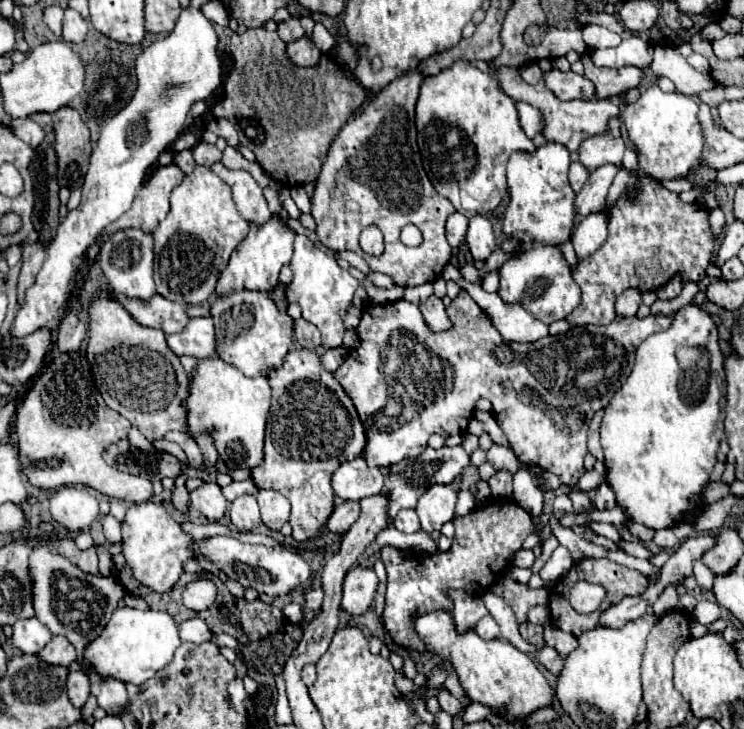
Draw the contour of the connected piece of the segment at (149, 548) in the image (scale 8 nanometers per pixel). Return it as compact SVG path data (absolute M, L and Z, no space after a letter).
M153 502L131 504L123 520L123 556L133 576L155 592L167 592L175 586L183 572L183 562L191 558L191 536L187 536L179 524L165 512L163 506Z

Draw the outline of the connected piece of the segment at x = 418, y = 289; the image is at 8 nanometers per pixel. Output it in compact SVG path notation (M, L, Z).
M427 282L427 284L415 286L415 288L405 288L403 300L413 302L413 304L423 304L423 302L427 300L427 296L431 296L431 290L433 290L433 282Z

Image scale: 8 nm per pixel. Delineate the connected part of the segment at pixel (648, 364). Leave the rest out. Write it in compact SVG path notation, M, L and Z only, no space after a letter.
M691 302L673 316L669 330L651 334L637 348L635 366L625 384L611 398L601 422L607 482L617 494L617 504L625 508L633 522L653 530L671 528L683 520L683 514L699 506L699 494L707 486L723 438L723 406L725 370L719 350L719 332L711 314Z

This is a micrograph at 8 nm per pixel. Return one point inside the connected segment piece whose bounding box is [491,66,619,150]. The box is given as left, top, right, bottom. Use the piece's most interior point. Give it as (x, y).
(571, 122)

